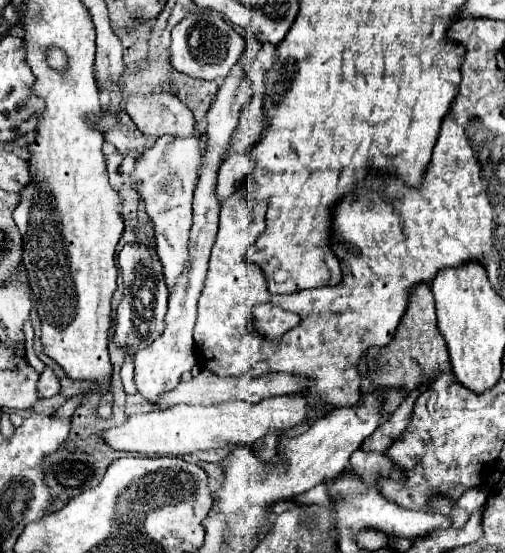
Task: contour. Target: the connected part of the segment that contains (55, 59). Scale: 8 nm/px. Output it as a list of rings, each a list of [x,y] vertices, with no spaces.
[[[49,50],[47,62],[49,62],[49,66],[53,66],[55,70],[65,70],[65,54],[61,54],[61,50]]]

